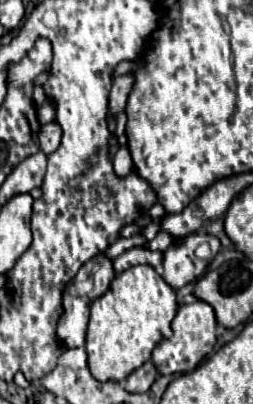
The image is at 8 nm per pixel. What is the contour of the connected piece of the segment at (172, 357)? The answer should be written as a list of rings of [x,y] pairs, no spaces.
[[[194,300],[190,304],[182,304],[178,308],[178,314],[172,322],[172,338],[166,338],[162,342],[158,342],[158,346],[152,352],[152,362],[156,364],[160,374],[184,374],[184,372],[192,372],[208,354],[211,354],[216,344],[216,314],[214,308],[202,300]]]

